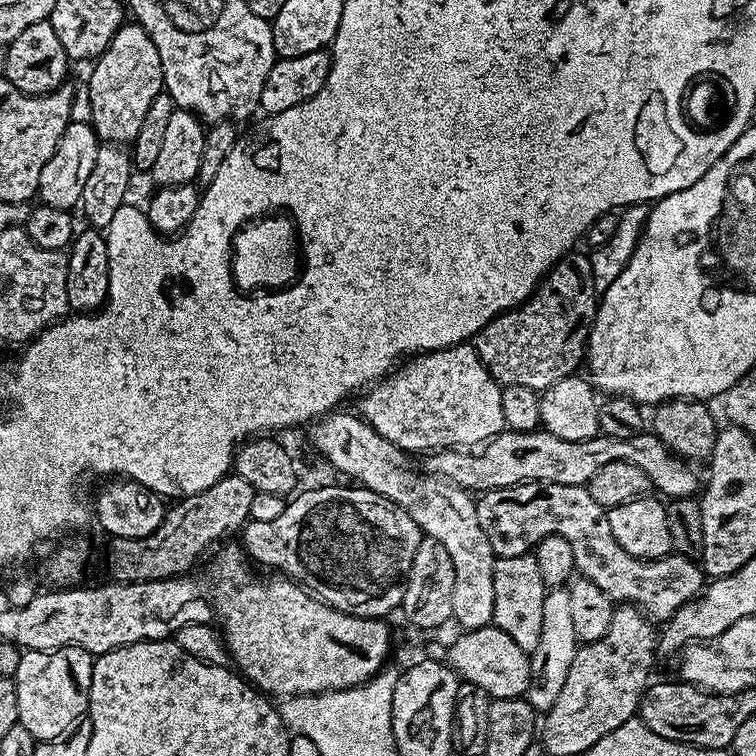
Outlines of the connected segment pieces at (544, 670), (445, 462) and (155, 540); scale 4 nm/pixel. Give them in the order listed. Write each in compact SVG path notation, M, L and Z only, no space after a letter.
M548 588L542 602L542 634L538 638L538 646L530 654L530 682L526 693L528 704L535 708L537 713L546 713L550 706L554 706L554 701L558 699L558 694L566 683L566 674L570 674L577 647L568 588Z
M505 430L499 432L479 451L445 448L425 455L423 460L422 468L428 475L449 480L469 494L483 494L506 486L542 482L562 486L587 485L588 480L594 478L598 470L602 470L602 466L619 460L624 460L628 464L637 464L646 474L649 485L661 492L659 493L661 497L695 497L698 492L696 472L692 469L695 467L671 452L651 430L643 430L629 440L597 434L594 438L582 442L566 442L566 438L558 438L543 430L534 432Z
M229 474L223 476L214 486L202 490L193 496L185 496L177 499L176 504L167 509L164 513L162 526L154 530L146 538L118 538L111 537L104 548L104 568L108 571L107 579L117 584L129 584L130 582L146 582L147 580L169 580L172 576L179 576L187 573L188 567L203 554L207 548L215 546L219 540L227 538L231 532L239 533L250 519L250 502L254 502L255 490L246 482L246 478Z

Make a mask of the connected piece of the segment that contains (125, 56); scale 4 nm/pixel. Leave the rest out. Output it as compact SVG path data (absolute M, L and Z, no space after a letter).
M126 22L114 34L108 49L97 56L91 65L86 93L93 107L91 125L101 141L121 146L131 145L142 126L142 117L150 102L164 91L162 58L158 58L158 46L135 22Z

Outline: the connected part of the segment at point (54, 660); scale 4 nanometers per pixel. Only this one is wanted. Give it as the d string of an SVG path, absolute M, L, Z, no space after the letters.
M81 648L53 652L24 652L14 677L18 690L18 718L36 741L59 740L87 713L94 657Z

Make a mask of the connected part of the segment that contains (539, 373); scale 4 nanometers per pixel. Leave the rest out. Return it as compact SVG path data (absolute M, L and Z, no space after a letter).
M580 250L567 252L537 284L529 300L496 316L475 336L478 358L501 386L530 386L541 393L585 363L597 303L589 257Z

